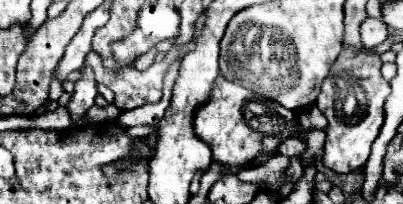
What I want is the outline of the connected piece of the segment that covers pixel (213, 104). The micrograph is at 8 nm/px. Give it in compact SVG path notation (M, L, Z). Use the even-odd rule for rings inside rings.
M218 76L210 100L196 112L196 134L212 148L214 160L224 166L244 168L254 164L260 154L278 154L278 146L294 136L296 114L252 90Z

